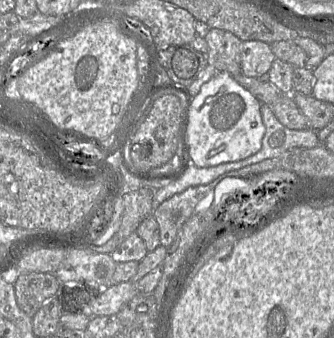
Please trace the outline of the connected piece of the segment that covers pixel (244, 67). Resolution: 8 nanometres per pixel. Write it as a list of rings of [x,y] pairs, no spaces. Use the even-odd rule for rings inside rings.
[[[261,41],[241,43],[241,74],[246,77],[261,77],[270,70],[276,59],[271,44]]]

